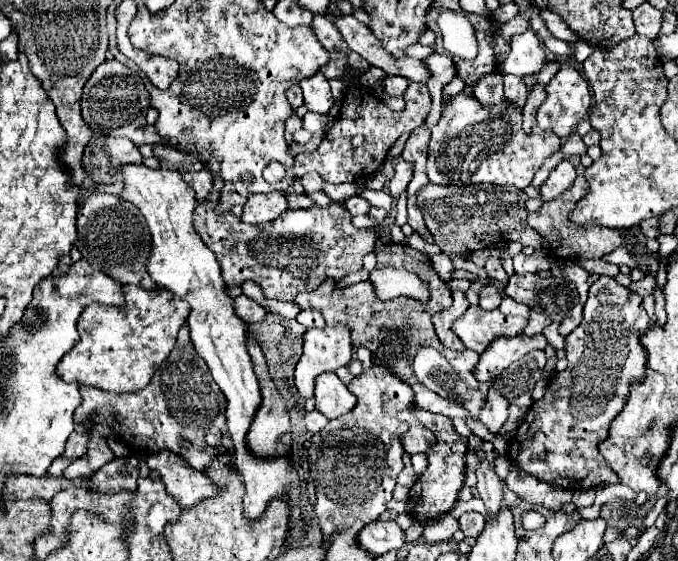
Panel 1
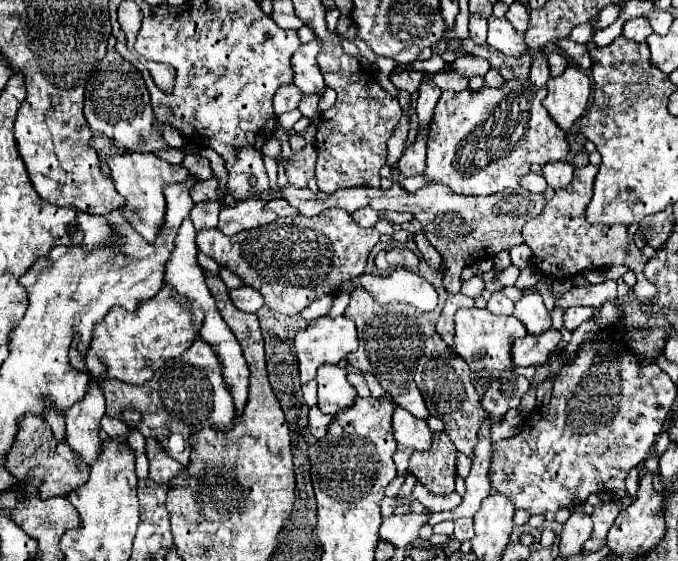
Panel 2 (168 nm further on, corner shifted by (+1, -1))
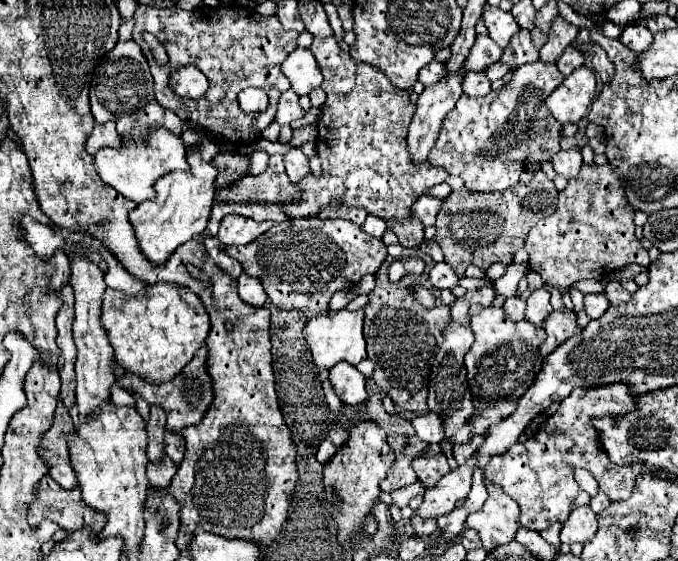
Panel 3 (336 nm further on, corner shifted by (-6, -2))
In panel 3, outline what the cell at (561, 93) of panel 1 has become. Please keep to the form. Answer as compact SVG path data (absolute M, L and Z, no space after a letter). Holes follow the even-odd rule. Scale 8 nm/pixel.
M586 66L574 70L546 100L552 116L560 122L578 124L596 96L596 74Z

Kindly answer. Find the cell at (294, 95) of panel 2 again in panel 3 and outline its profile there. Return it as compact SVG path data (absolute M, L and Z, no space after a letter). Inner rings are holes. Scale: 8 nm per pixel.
M286 90L282 96L280 96L280 102L278 102L278 112L276 112L276 122L280 126L284 124L290 124L292 120L298 120L302 118L306 112L302 110L302 106L298 104L298 94L294 90Z

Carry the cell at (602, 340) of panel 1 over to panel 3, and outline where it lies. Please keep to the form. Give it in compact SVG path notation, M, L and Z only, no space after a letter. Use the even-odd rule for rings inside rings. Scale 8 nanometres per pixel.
M602 386L596 390L572 390L554 416L550 416L536 436L528 438L524 444L512 444L502 456L490 458L484 468L486 480L498 484L506 494L510 494L520 504L520 526L542 532L550 524L564 522L572 510L572 506L584 506L590 502L590 496L580 490L574 480L574 468L588 470L602 492L614 502L620 502L632 494L632 486L636 476L644 470L640 462L632 466L616 466L608 462L608 456L600 450L600 442L596 442L596 430L592 430L590 420L598 416L620 416L628 410L634 410L634 398L628 394L626 386Z

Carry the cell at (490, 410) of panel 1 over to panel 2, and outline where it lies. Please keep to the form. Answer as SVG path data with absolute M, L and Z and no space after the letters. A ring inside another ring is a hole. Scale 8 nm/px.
M487 415L481 429L479 429L479 443L477 443L477 461L473 461L473 469L469 477L465 479L467 483L467 493L463 495L463 503L445 513L431 513L429 525L437 525L445 519L459 519L459 517L473 517L481 505L481 501L489 495L491 491L491 457L493 457L493 447L491 447L491 417Z

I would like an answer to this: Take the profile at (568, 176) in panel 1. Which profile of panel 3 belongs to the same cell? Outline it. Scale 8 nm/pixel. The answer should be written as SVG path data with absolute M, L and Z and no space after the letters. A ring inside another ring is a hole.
M574 146L570 150L560 150L552 156L552 166L556 170L556 174L564 176L564 178L574 178L582 166L582 154L580 148Z

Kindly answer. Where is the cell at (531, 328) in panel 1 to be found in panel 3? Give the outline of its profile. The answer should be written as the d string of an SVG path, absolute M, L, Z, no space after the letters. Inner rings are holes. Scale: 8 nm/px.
M538 288L534 290L528 300L526 300L528 308L526 308L526 320L536 324L536 326L542 326L546 316L552 312L552 306L550 306L550 292L544 290L544 288Z

